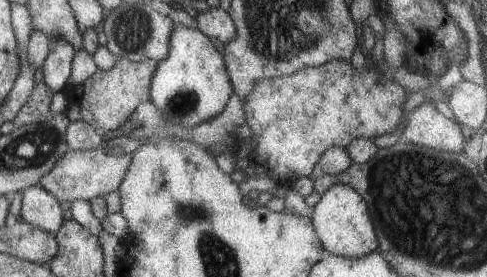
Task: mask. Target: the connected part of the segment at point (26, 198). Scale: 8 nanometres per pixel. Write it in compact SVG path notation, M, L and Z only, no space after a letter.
M38 185L23 188L22 191L24 193L20 201L23 221L48 233L57 234L64 221L61 202Z

